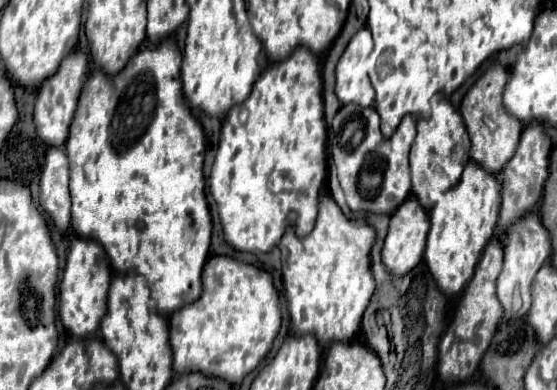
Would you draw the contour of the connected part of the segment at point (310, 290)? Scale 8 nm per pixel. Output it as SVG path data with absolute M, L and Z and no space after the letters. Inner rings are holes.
M331 195L321 197L319 217L309 235L297 237L295 229L285 231L285 237L279 243L283 285L291 327L297 337L313 333L321 347L335 341L351 343L355 339L375 289L369 265L373 233L375 231L369 225L349 221Z

